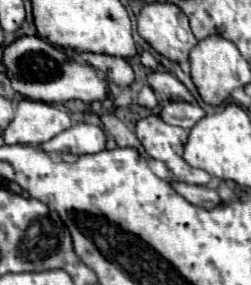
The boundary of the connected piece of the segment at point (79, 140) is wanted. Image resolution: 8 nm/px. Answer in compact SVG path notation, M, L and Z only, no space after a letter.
M77 123L65 133L59 133L53 137L53 141L47 141L41 145L49 153L75 153L75 155L85 155L85 153L99 153L105 149L107 135L99 125L93 123Z

